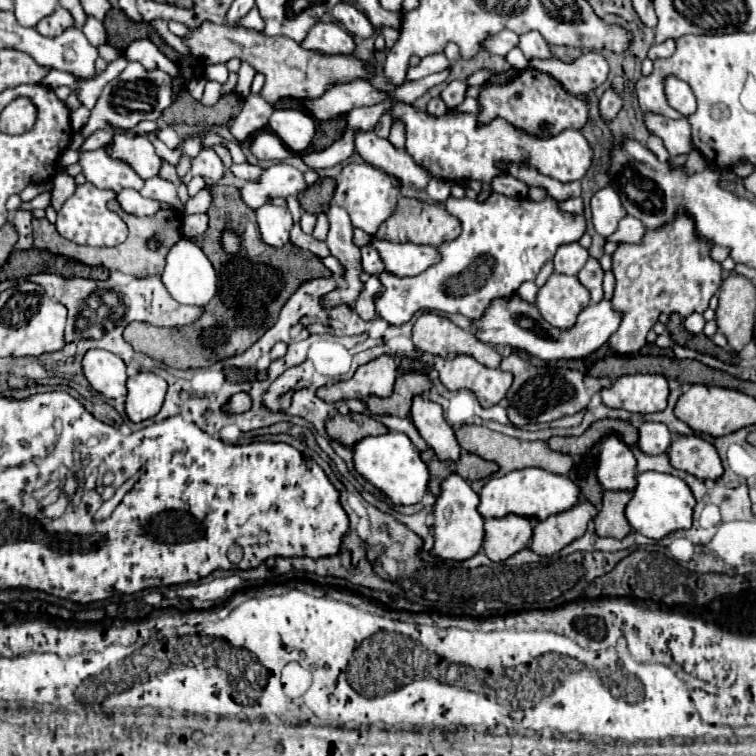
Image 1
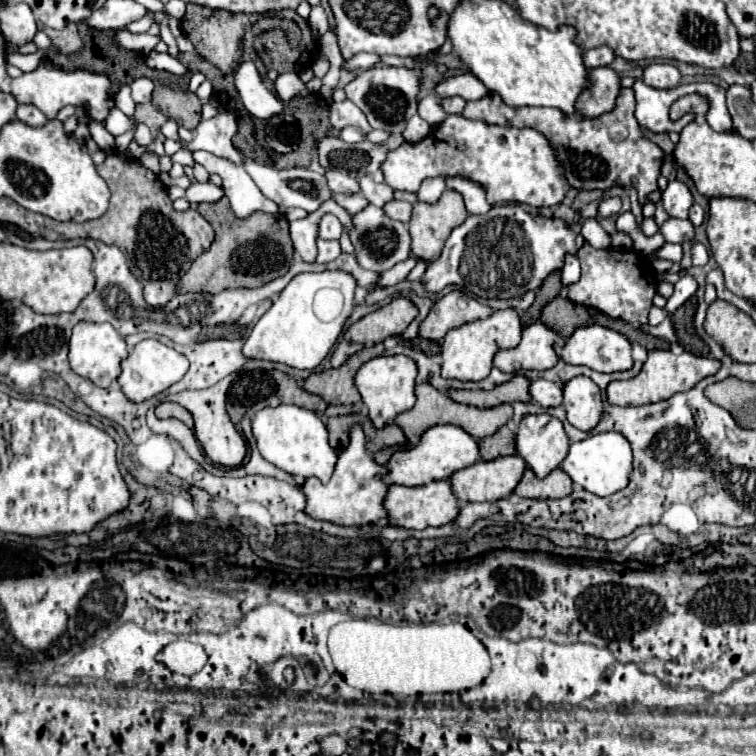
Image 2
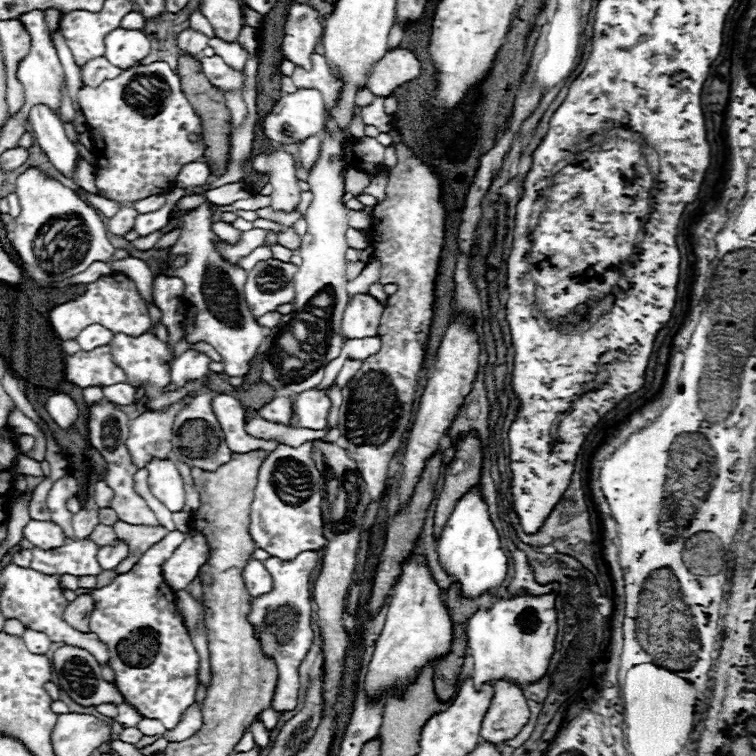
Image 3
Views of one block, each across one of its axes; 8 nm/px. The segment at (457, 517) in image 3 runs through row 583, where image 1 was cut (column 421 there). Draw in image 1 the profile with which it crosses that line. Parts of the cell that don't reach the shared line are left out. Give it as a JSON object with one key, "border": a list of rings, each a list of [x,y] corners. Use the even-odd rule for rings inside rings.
{"border":[[[388,432],[382,436],[362,438],[354,446],[354,464],[356,464],[356,470],[368,482],[380,488],[394,504],[406,504],[406,506],[418,504],[428,492],[428,480],[430,480],[428,466],[422,462],[418,448],[412,444],[412,440],[406,434]]]}

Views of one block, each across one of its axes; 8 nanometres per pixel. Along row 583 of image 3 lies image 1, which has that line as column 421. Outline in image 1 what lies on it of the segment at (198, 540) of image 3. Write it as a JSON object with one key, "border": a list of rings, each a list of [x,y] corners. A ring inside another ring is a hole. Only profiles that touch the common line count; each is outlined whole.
{"border":[[[356,132],[354,146],[364,162],[394,176],[402,184],[414,186],[416,190],[424,190],[432,178],[422,166],[414,164],[406,150],[394,148],[388,140],[378,138],[374,132]]]}

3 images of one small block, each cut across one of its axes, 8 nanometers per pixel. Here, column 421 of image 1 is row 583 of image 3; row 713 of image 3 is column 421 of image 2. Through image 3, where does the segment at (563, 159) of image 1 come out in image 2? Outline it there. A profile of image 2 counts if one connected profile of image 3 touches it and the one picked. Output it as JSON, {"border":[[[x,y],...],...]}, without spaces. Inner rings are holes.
{"border":[[[448,114],[446,120],[434,128],[432,136],[426,136],[420,142],[404,142],[398,148],[390,150],[380,170],[384,172],[384,182],[388,186],[392,186],[394,190],[408,190],[408,192],[418,192],[422,180],[430,176],[462,176],[462,178],[482,184],[490,204],[522,202],[522,204],[530,204],[536,208],[556,206],[556,204],[562,204],[570,188],[566,184],[566,176],[562,172],[558,154],[554,152],[554,146],[550,144],[550,140],[542,136],[542,132],[534,128],[492,126],[482,120],[468,120],[462,114]]]}

